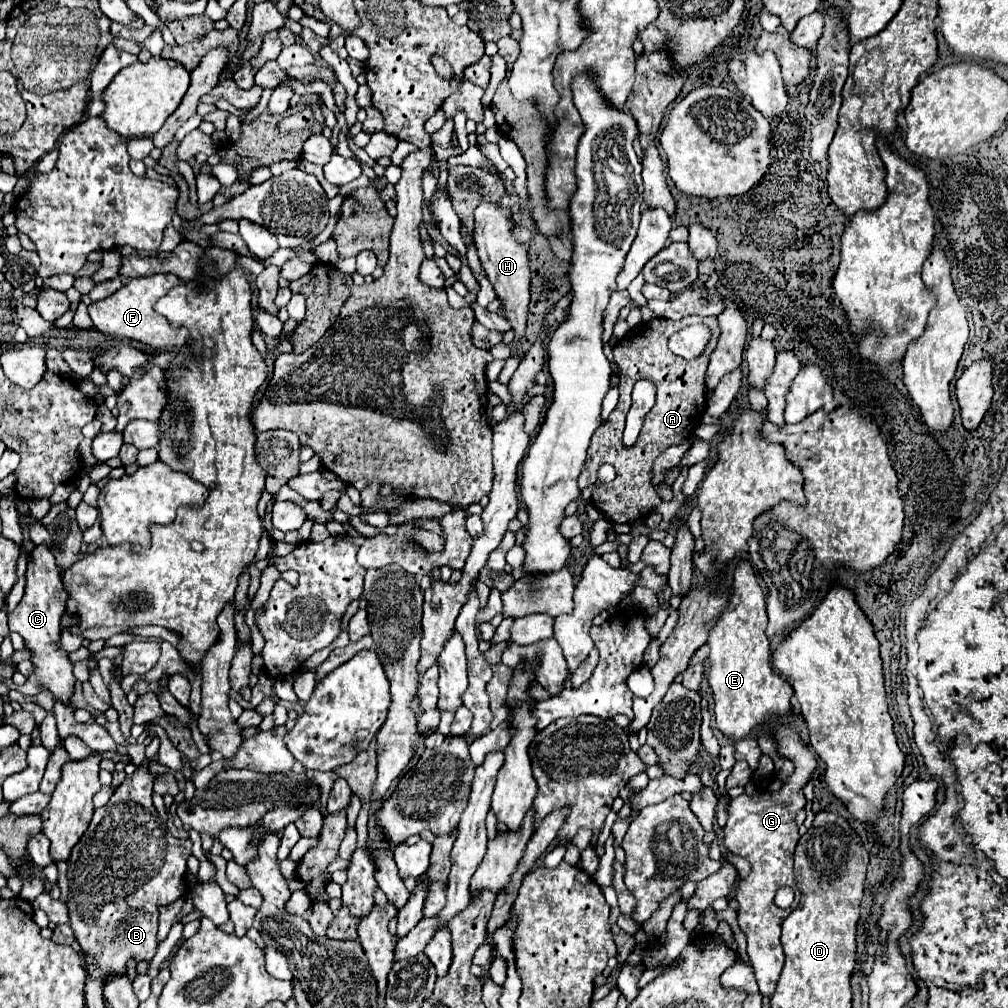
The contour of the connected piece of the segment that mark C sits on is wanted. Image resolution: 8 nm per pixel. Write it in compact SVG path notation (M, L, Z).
M39 544L33 548L25 578L27 578L25 594L23 594L21 602L17 604L17 608L9 614L9 630L19 632L25 640L25 646L33 652L31 662L35 666L35 672L27 678L27 682L19 688L19 692L25 696L35 696L39 692L39 688L47 688L63 704L69 704L69 696L71 696L73 684L75 684L75 676L71 672L73 664L67 658L67 652L63 652L57 646L57 640L61 634L59 622L61 622L61 614L65 612L65 606L67 606L67 594L61 584L59 566L55 564L55 556L51 556L49 546Z

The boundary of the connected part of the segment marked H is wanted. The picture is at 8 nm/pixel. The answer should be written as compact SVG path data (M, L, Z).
M479 204L475 208L475 248L479 252L479 260L487 272L491 286L495 288L505 318L511 322L515 338L521 340L525 336L527 324L527 306L529 306L529 256L527 250L513 238L511 234L511 210L501 204Z

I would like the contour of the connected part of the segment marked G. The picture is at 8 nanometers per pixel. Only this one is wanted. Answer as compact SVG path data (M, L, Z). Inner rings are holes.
M777 726L775 728L775 742L779 746L779 754L783 754L785 758L793 760L795 762L795 772L783 780L783 786L779 792L763 792L761 798L751 798L747 794L741 794L737 798L731 800L731 806L729 806L729 818L727 818L727 824L723 828L723 846L743 858L747 858L751 862L751 874L747 878L741 878L737 882L737 890L735 890L735 898L739 902L739 926L741 930L745 932L747 936L747 954L751 958L751 966L755 968L755 976L757 976L757 982L759 982L759 990L763 996L771 998L775 994L775 984L779 982L779 974L783 970L783 946L781 946L781 924L783 920L791 914L791 908L796 908L801 898L801 893L795 885L793 880L793 850L797 846L797 840L799 840L799 832L797 832L797 824L795 824L795 816L797 812L805 806L805 796L803 796L803 786L807 784L807 780L811 778L813 770L817 768L817 760L815 756L801 744L799 736L791 730L791 728L781 728ZM781 886L789 886L793 888L795 893L795 900L790 908L779 908L775 906L773 898L777 894L777 890Z

